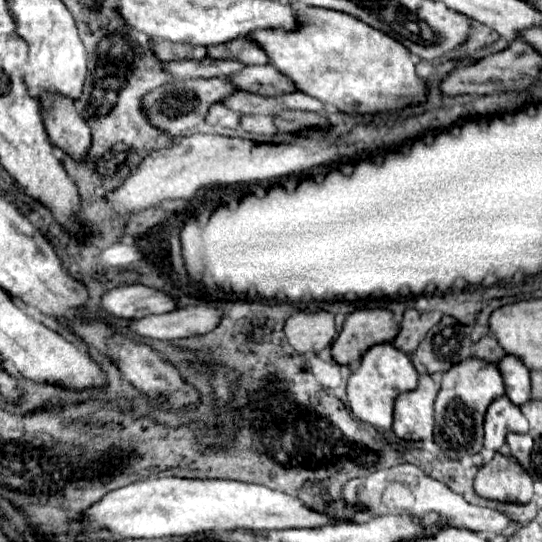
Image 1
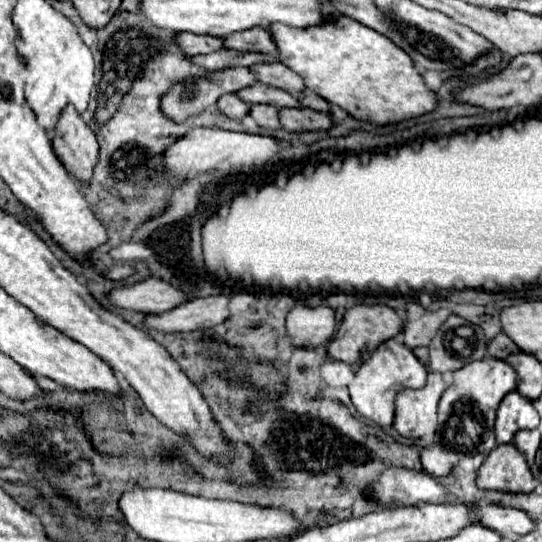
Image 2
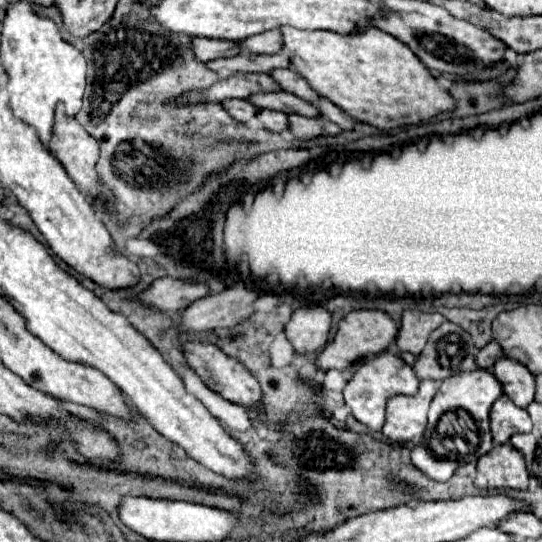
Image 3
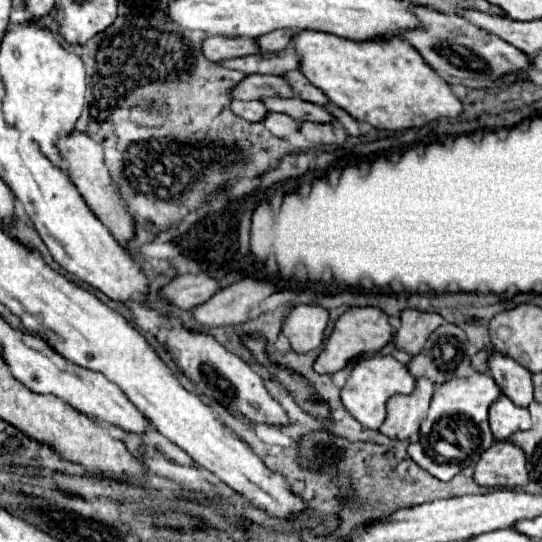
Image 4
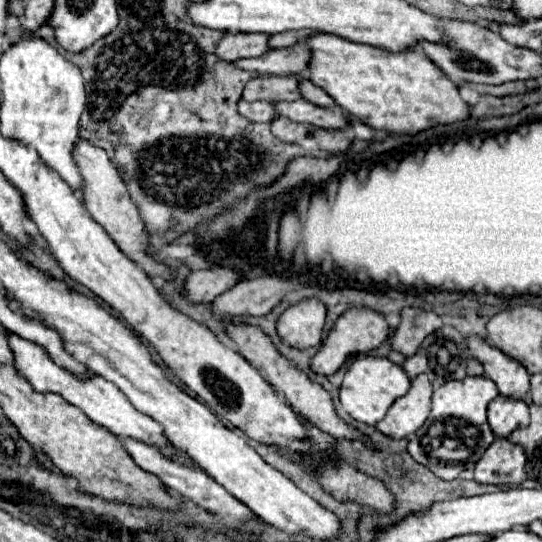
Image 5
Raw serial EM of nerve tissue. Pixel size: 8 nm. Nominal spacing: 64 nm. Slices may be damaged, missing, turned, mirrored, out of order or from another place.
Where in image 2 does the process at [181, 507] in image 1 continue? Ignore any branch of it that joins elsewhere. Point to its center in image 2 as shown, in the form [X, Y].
[172, 517]

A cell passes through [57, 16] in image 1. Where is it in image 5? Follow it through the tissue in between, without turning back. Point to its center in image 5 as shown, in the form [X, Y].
[42, 97]

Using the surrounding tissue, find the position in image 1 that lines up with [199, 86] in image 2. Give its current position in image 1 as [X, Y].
[195, 94]

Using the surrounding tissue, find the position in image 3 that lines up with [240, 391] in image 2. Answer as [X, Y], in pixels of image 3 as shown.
[236, 395]

